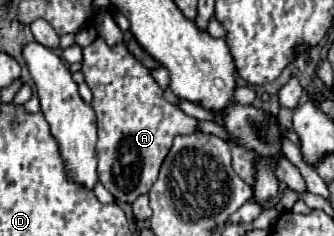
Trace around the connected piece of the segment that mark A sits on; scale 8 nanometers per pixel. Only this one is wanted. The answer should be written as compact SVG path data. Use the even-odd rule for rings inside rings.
M96 37L94 43L82 49L82 73L86 77L88 87L92 89L92 107L98 119L98 177L100 183L116 197L116 201L132 203L138 195L148 193L154 179L158 179L158 171L162 161L166 159L172 141L176 135L190 135L200 131L200 121L196 117L186 115L178 105L172 105L164 99L164 91L158 87L150 69L144 67L124 43L110 47L102 37Z

